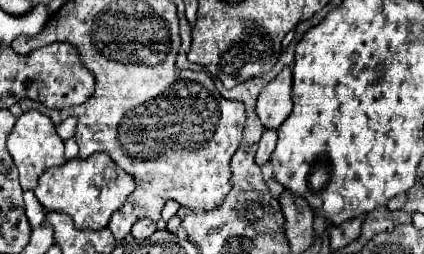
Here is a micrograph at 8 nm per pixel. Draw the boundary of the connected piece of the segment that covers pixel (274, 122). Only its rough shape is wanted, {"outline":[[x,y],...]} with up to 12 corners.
{"outline":[[292,68],[262,88],[256,114],[276,130],[292,112]]}

